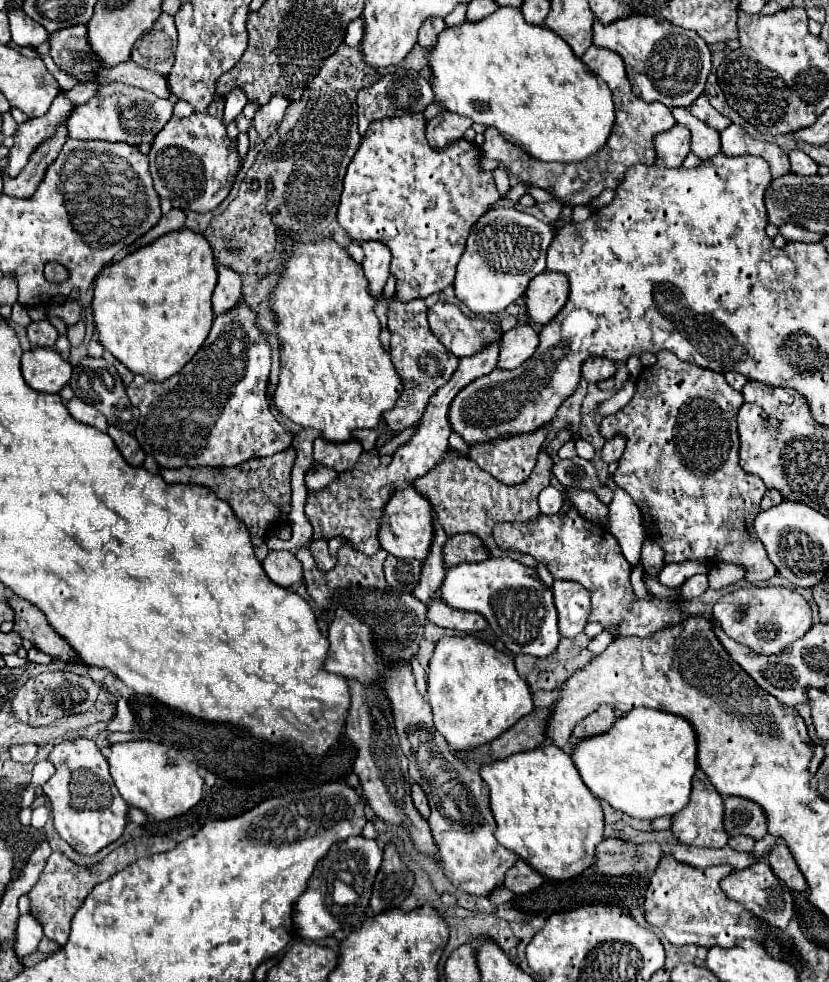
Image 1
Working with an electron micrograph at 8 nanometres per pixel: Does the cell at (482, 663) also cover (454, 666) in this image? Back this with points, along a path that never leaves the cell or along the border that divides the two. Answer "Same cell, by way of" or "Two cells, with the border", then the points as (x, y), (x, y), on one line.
Same cell, by way of (457, 655)

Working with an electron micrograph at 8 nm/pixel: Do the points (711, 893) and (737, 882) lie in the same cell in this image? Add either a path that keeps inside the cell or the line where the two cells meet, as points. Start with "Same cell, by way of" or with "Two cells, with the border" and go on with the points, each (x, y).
Two cells, with the border (733, 870), (731, 875), (722, 879), (720, 883), (722, 891), (730, 899), (741, 903), (757, 917)

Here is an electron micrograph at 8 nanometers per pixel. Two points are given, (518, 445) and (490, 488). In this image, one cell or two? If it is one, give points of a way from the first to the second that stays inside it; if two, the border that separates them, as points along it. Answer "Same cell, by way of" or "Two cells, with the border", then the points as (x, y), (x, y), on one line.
Two cells, with the border (475, 461), (478, 467), (490, 473), (492, 477), (504, 483), (504, 485), (518, 485), (518, 483), (526, 481), (532, 474), (541, 450)

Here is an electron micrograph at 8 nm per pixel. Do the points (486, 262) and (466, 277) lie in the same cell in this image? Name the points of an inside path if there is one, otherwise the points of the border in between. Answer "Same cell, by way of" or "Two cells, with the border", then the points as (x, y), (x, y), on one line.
Same cell, by way of (479, 275)

